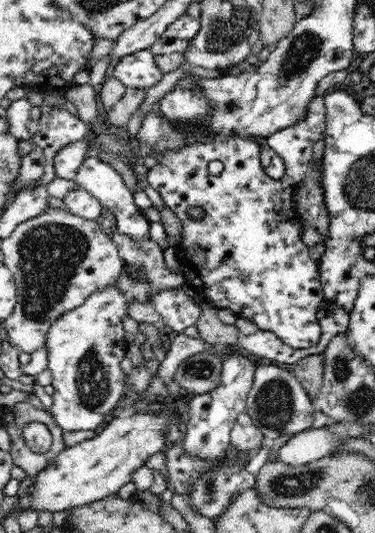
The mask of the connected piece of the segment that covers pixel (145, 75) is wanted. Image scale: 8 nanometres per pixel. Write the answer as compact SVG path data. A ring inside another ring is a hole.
M150 49L138 50L123 56L114 68L113 76L126 87L146 91L163 77L155 57Z

